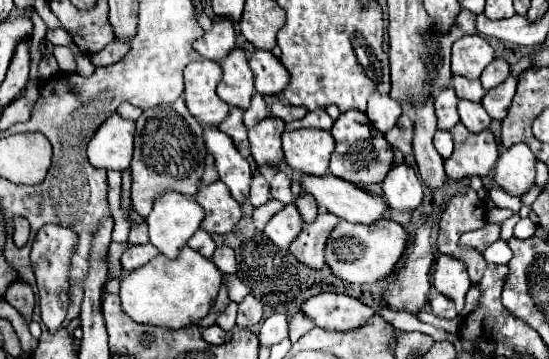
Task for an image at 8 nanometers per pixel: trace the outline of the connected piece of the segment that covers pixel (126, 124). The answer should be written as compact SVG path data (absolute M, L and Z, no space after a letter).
M118 113L110 115L88 145L88 159L94 167L126 171L132 161L134 121Z

